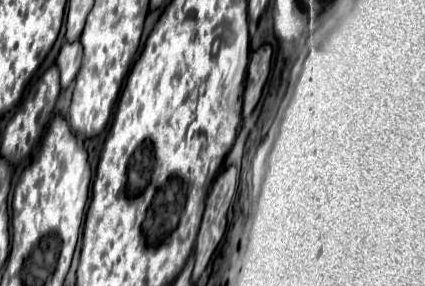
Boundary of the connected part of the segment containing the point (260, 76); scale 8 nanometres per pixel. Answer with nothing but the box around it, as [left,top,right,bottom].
[242,45,272,119]

